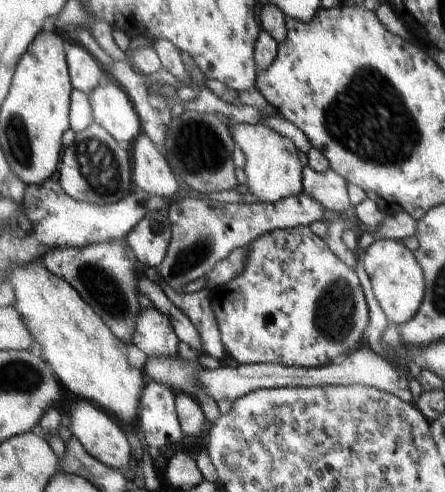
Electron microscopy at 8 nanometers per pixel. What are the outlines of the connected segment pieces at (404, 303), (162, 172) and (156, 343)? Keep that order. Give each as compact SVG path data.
M376 236L375 241L360 257L370 279L374 296L380 303L387 320L390 324L395 323L399 326L408 322L421 308L425 293L425 278L415 254L403 241Z
M143 132L135 138L131 162L135 188L166 199L178 192L180 186L165 156Z
M154 307L140 309L130 343L142 350L147 357L178 357L179 354L179 338L167 318Z

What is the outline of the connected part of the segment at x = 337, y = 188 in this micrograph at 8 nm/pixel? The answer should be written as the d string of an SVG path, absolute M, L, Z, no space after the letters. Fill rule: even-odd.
M309 166L303 168L303 192L318 201L326 210L344 212L350 206L346 186L346 180L332 169L322 174Z

